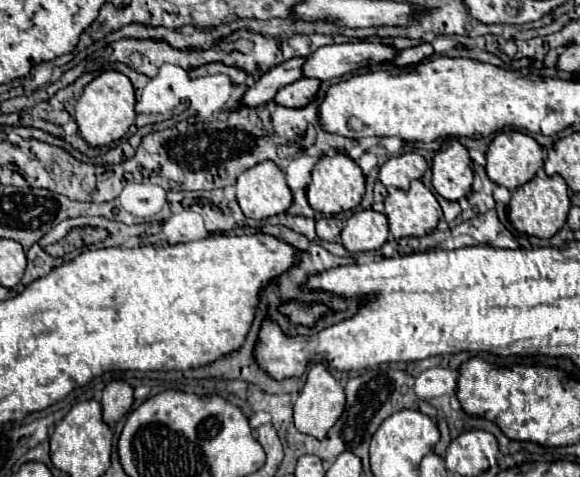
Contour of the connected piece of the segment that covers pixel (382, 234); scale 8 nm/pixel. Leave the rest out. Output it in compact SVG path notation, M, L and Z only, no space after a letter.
M374 209L356 211L342 229L342 245L350 253L380 249L388 239L388 219Z

